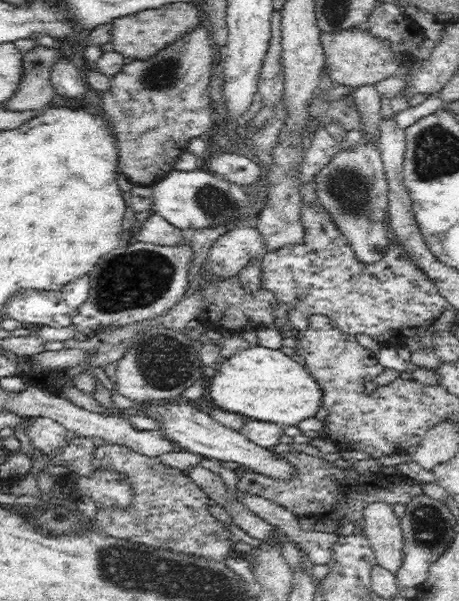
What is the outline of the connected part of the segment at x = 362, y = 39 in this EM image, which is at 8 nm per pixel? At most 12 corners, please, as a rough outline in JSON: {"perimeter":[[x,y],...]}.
{"perimeter":[[365,29],[321,34],[323,71],[348,89],[398,75]]}

